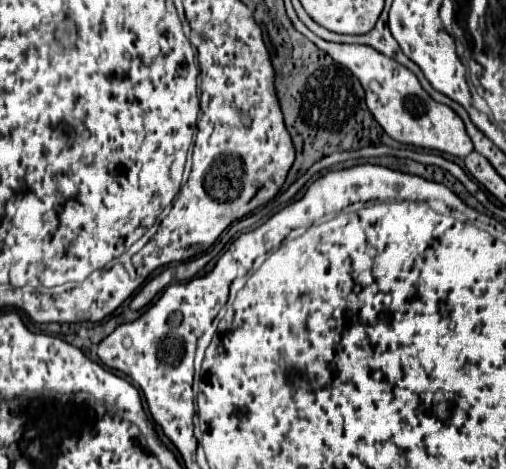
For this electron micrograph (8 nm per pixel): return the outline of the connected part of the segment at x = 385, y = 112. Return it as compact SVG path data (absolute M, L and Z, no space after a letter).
M314 34L312 42L328 52L338 64L346 66L362 84L366 92L366 106L372 112L372 116L378 120L378 124L384 128L384 132L394 138L396 142L436 150L444 154L452 154L458 158L466 158L474 146L470 136L466 134L462 118L448 108L446 104L440 104L428 96L428 92L422 90L418 78L402 64L386 58L378 50L366 46L366 44L336 44L326 42L320 36Z

